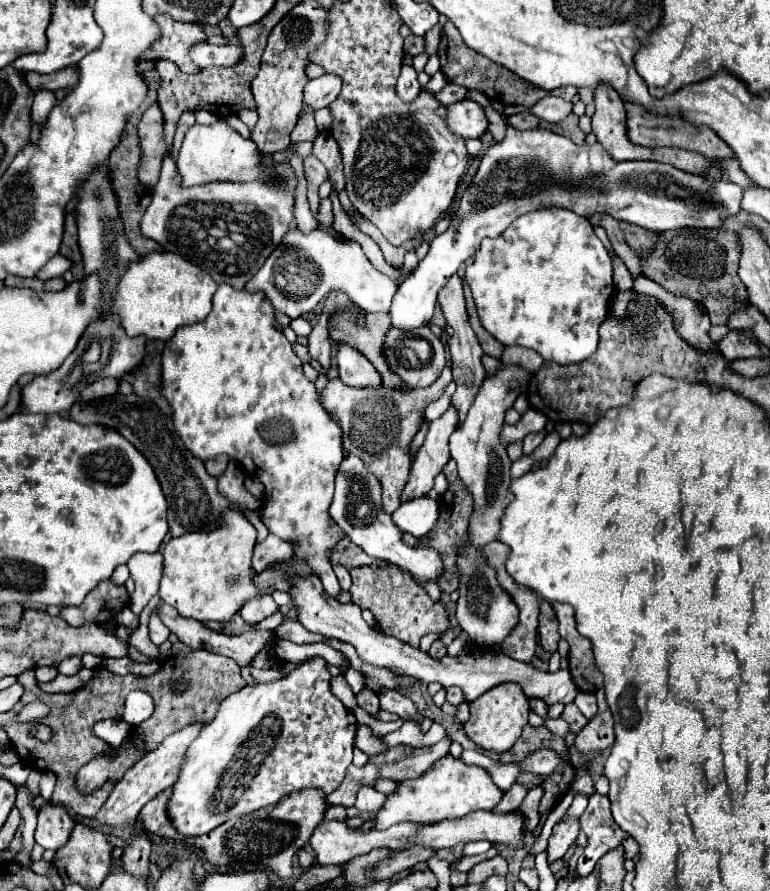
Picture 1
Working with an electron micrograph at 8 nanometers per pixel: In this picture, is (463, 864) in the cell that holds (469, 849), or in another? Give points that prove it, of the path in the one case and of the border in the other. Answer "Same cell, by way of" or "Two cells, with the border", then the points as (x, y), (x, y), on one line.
Two cells, with the border (462, 856), (472, 857), (472, 855), (481, 855), (482, 853), (486, 853), (486, 851), (489, 851), (491, 848), (496, 846)

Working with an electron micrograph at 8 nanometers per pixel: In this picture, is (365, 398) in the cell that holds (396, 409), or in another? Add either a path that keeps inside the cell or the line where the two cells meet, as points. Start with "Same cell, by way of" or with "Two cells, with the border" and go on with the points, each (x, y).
Same cell, by way of (379, 409)

